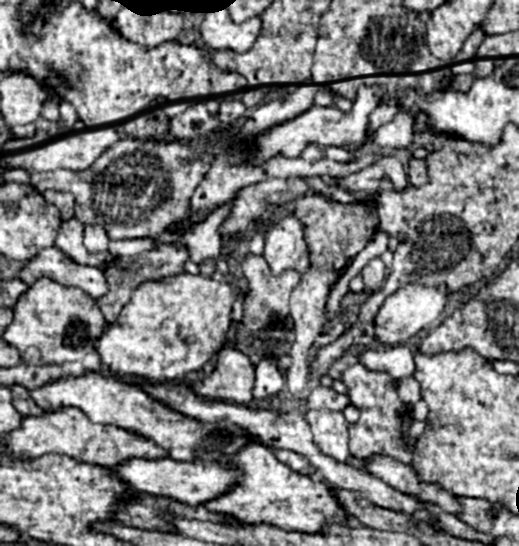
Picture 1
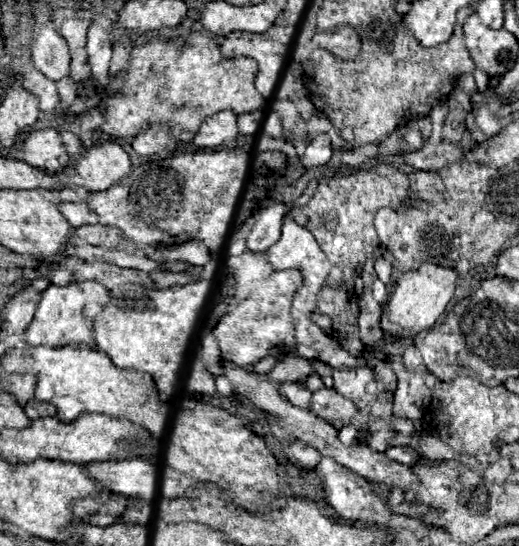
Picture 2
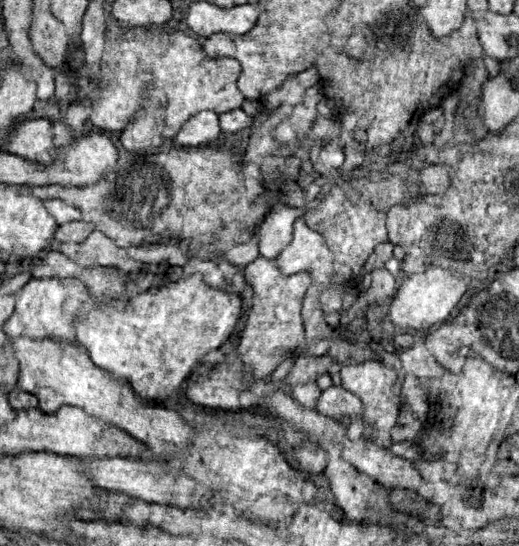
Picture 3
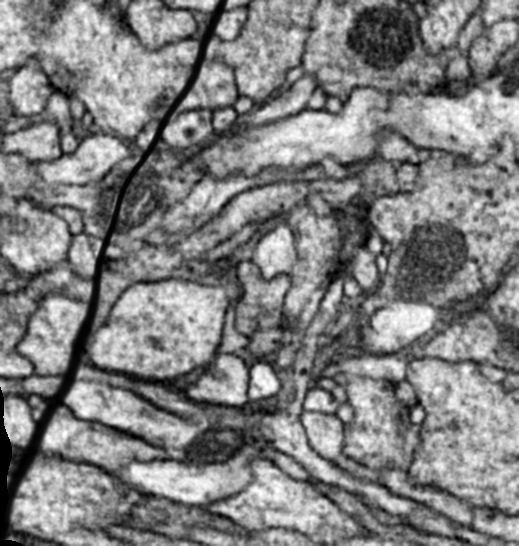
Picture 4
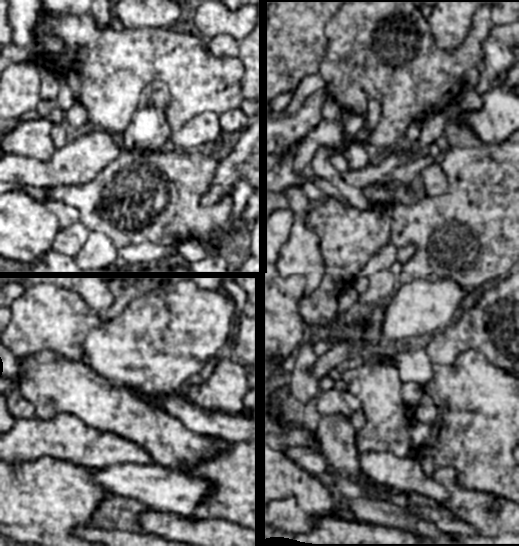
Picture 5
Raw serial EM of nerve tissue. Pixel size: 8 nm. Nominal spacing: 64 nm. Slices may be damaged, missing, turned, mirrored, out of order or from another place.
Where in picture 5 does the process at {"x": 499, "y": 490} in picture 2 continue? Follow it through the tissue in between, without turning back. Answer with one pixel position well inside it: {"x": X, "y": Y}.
{"x": 489, "y": 515}

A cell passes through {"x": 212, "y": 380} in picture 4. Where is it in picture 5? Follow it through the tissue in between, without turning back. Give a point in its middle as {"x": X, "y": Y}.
{"x": 224, "y": 392}

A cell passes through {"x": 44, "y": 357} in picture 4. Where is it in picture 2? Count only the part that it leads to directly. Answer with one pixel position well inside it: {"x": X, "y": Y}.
{"x": 60, "y": 320}

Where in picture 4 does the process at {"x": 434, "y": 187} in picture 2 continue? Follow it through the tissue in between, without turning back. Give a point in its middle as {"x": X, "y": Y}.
{"x": 407, "y": 174}

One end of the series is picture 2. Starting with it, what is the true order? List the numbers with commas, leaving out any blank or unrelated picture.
2, 3, 5, 1, 4

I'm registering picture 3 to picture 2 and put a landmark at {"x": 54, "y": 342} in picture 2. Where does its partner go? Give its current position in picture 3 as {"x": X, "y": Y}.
{"x": 34, "y": 333}

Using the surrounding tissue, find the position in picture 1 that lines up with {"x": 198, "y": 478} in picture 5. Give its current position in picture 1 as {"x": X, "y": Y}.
{"x": 202, "y": 469}

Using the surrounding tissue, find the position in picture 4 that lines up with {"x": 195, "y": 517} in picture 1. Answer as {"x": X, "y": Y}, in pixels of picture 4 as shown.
{"x": 189, "y": 518}

